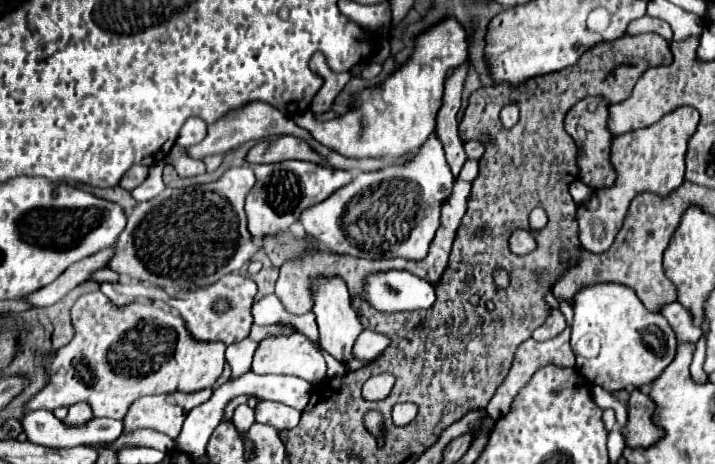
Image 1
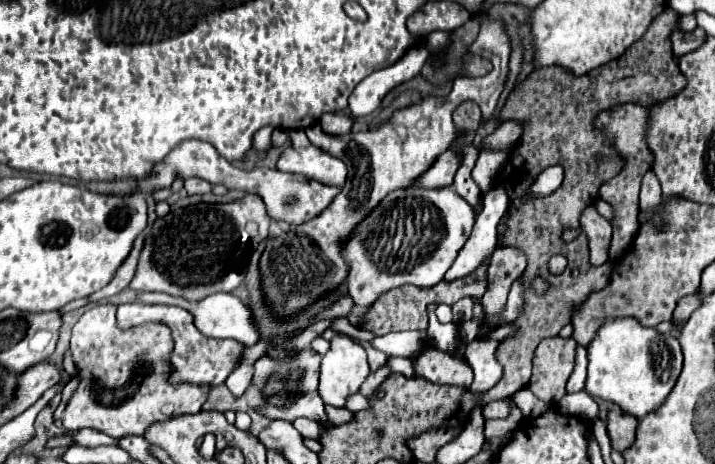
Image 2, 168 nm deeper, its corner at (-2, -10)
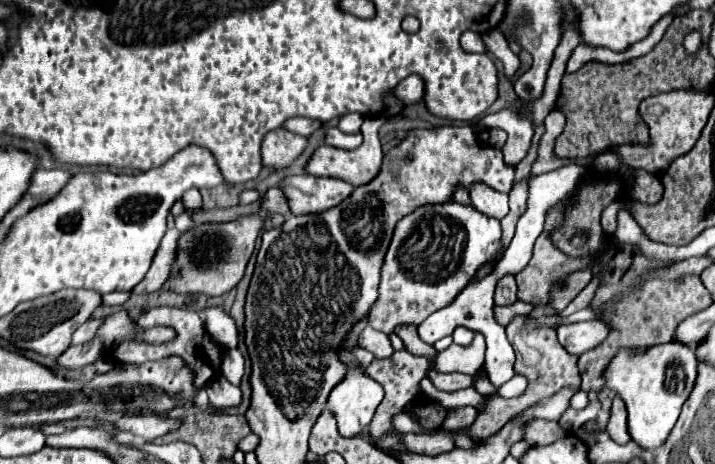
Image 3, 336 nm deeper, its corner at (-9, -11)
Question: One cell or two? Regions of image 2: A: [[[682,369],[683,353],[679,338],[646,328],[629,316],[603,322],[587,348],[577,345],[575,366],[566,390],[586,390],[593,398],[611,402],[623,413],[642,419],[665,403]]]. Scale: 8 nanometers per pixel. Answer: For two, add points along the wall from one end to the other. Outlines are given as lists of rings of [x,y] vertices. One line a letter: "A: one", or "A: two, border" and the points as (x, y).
A: two, border (587, 348), (586, 369), (585, 389)

